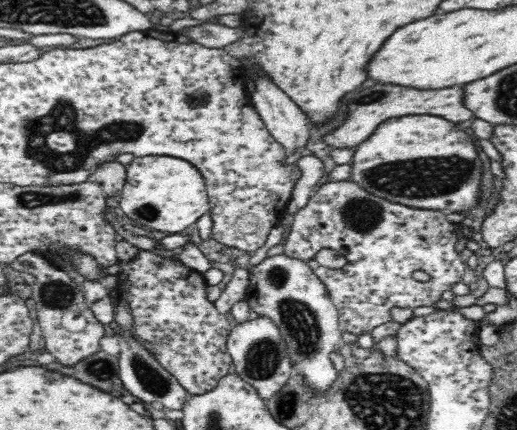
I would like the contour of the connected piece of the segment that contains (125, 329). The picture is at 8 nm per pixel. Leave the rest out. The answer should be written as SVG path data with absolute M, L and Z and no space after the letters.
M111 292L110 296L114 301L115 315L114 319L117 322L118 327L122 329L122 332L118 335L118 341L120 343L120 354L118 355L119 377L123 381L123 387L133 393L135 397L139 397L141 401L145 403L161 403L163 407L167 407L167 410L181 411L185 400L188 397L188 392L179 383L179 380L169 371L167 371L157 360L151 352L147 351L145 347L141 346L133 336L131 336L131 326L133 321L131 318L131 312L127 310L127 306L123 306L119 301L119 294L117 292Z

